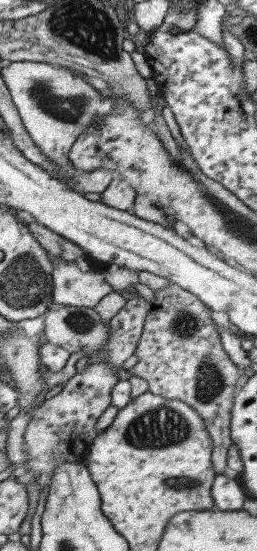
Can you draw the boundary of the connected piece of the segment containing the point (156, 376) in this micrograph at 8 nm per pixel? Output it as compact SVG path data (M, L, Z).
M175 283L169 284L159 291L153 291L153 307L143 320L140 340L137 342L133 354L137 362L132 367L132 375L147 382L148 391L165 399L177 399L192 407L201 416L204 427L212 442L210 455L214 474L227 474L226 455L232 442L230 441L228 426L230 423L234 392L240 383L241 371L229 359L223 349L214 323L209 316L210 309L203 305L192 293L181 289Z

